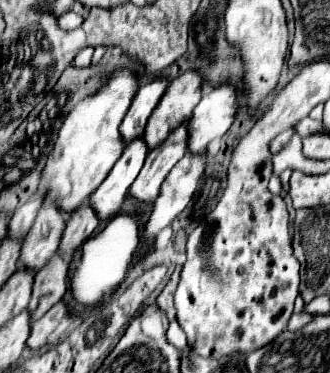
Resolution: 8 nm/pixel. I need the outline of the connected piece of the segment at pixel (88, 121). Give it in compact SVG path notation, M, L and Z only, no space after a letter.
M123 69L115 71L109 77L109 83L103 85L95 95L81 101L63 121L57 141L47 157L47 163L41 171L41 185L45 187L43 203L55 205L65 217L71 215L79 205L87 201L91 191L107 177L107 171L115 165L123 153L123 141L119 135L119 123L127 113L131 99L137 91L137 81L133 71Z

